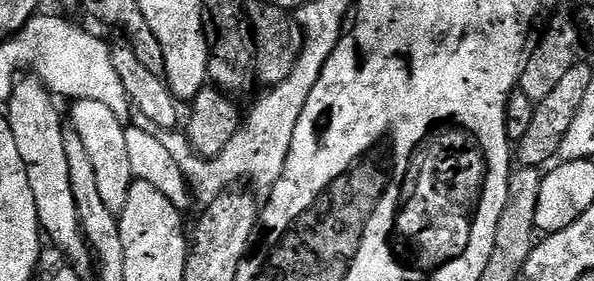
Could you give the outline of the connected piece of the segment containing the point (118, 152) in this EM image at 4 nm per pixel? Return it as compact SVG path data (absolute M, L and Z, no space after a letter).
M95 97L79 98L71 110L72 129L78 134L88 151L89 160L96 175L97 190L100 191L101 202L116 214L122 212L128 198L128 190L134 176L128 157L125 141L125 129L115 117L109 106Z

